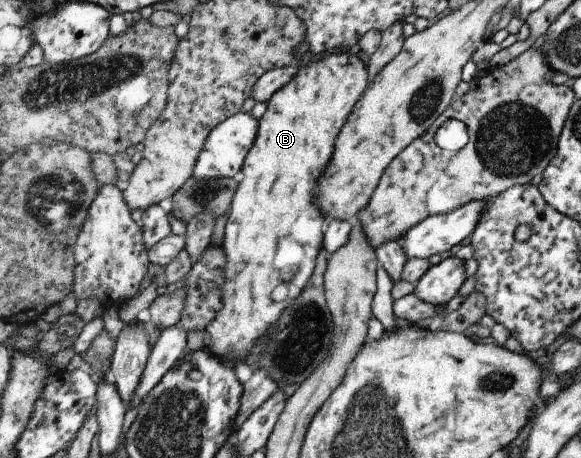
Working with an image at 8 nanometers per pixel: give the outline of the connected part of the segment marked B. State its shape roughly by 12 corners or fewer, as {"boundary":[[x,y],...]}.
{"boundary":[[359,56],[271,98],[231,204],[233,360],[303,292],[327,220],[317,178],[365,90]]}

